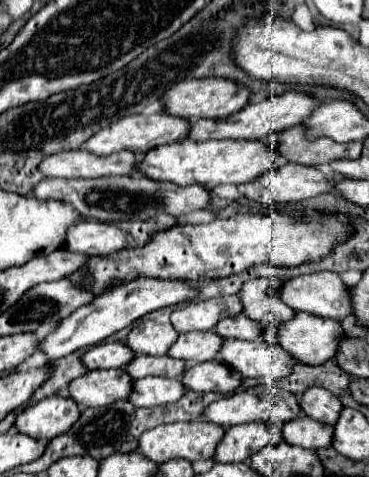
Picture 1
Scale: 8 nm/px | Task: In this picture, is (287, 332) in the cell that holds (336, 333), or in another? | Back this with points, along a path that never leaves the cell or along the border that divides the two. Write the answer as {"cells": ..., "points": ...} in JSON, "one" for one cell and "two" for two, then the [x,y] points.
{"cells":"one","points":[[309,337]]}

